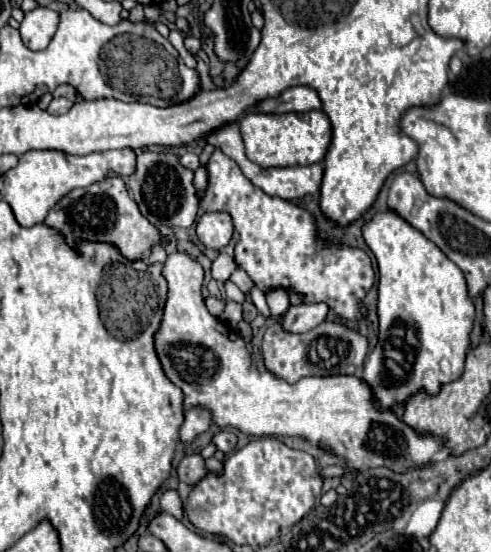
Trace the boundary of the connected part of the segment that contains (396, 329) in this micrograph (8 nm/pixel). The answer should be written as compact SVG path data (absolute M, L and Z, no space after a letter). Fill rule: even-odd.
M393 209L377 211L373 219L363 225L363 237L379 267L379 343L369 353L361 379L373 387L383 409L395 409L401 401L407 401L413 393L417 393L417 389L437 393L439 385L449 383L463 373L475 309L467 293L463 271L433 241L427 241L419 229L399 217Z

